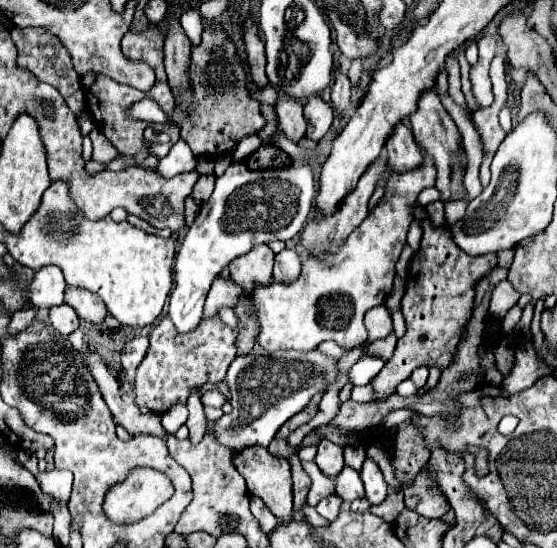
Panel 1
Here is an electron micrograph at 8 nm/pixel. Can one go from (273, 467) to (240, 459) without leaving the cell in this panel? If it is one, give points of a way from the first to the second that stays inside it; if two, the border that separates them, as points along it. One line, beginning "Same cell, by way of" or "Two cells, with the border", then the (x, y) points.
Same cell, by way of (272, 468)

